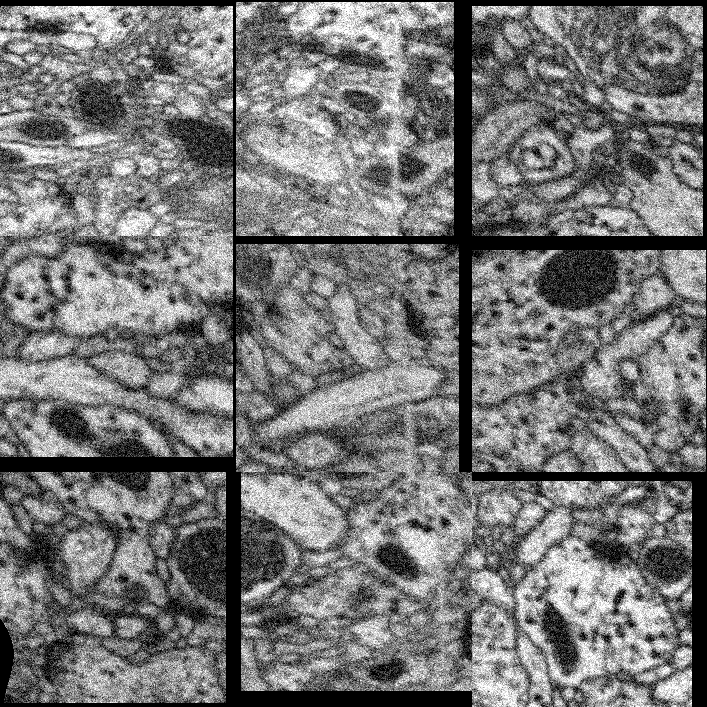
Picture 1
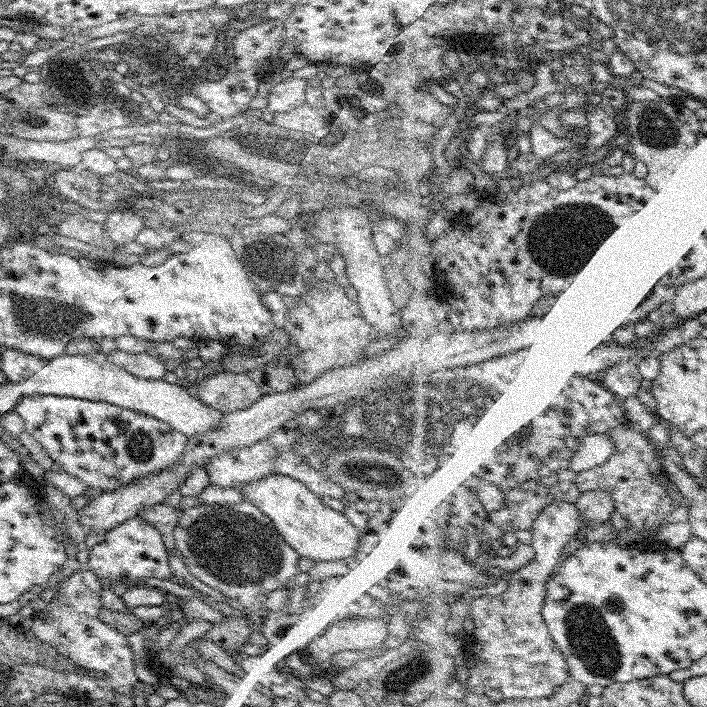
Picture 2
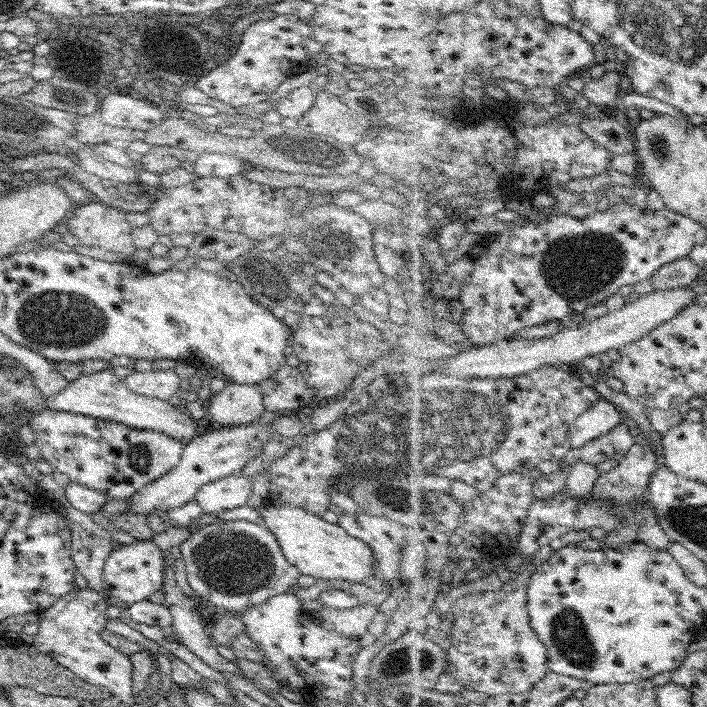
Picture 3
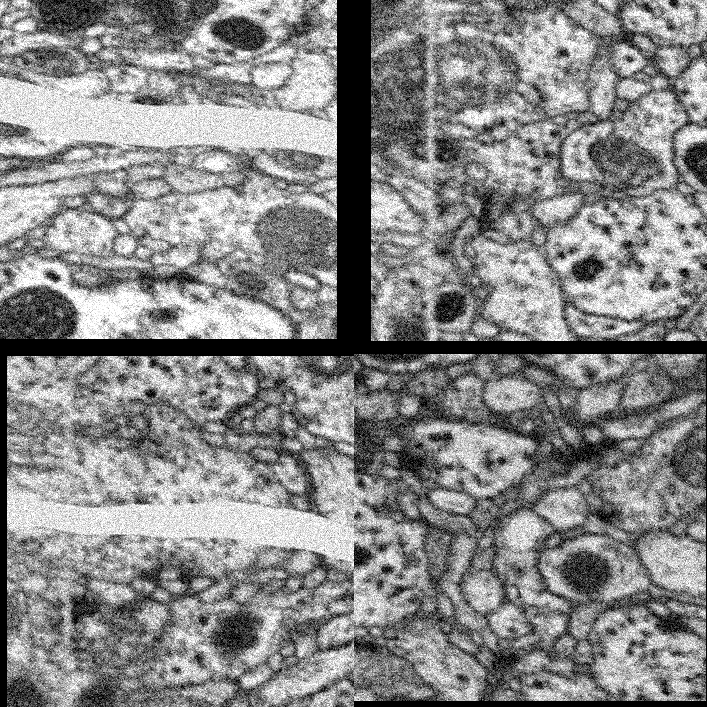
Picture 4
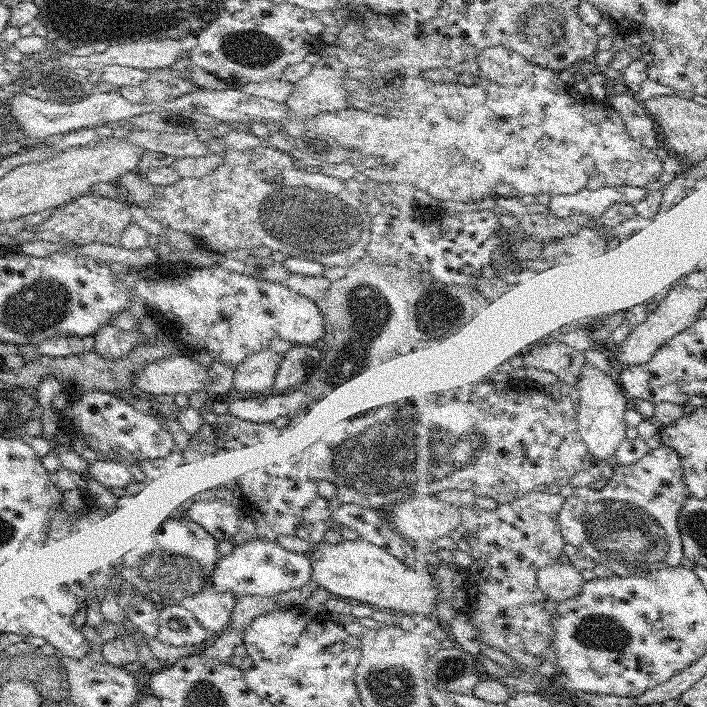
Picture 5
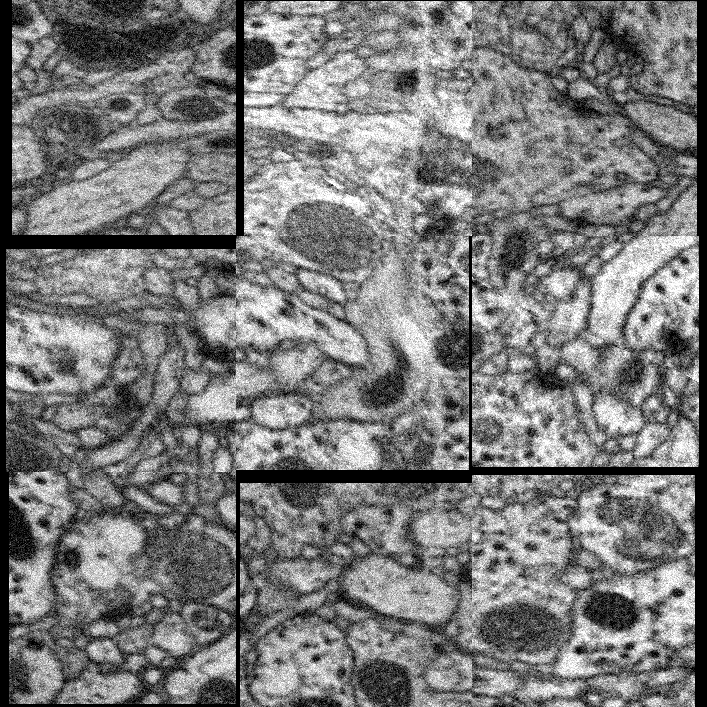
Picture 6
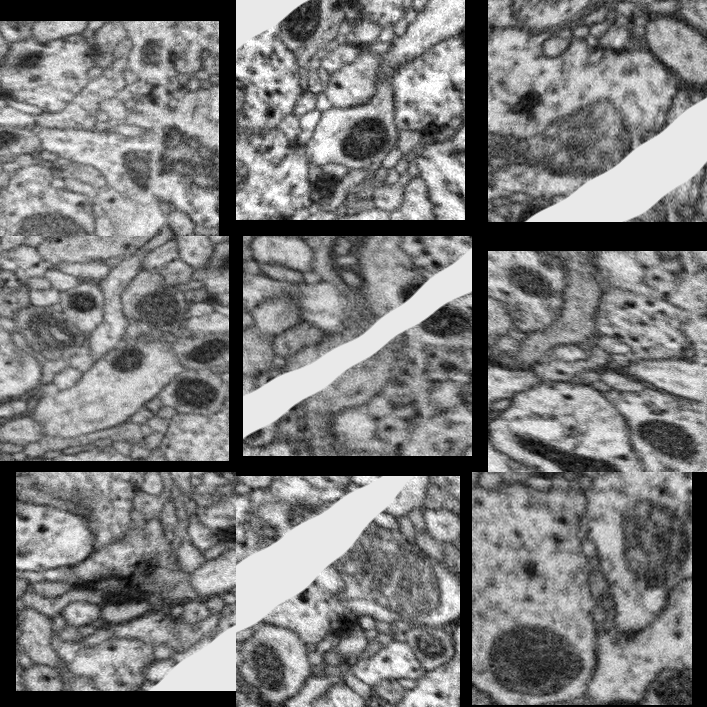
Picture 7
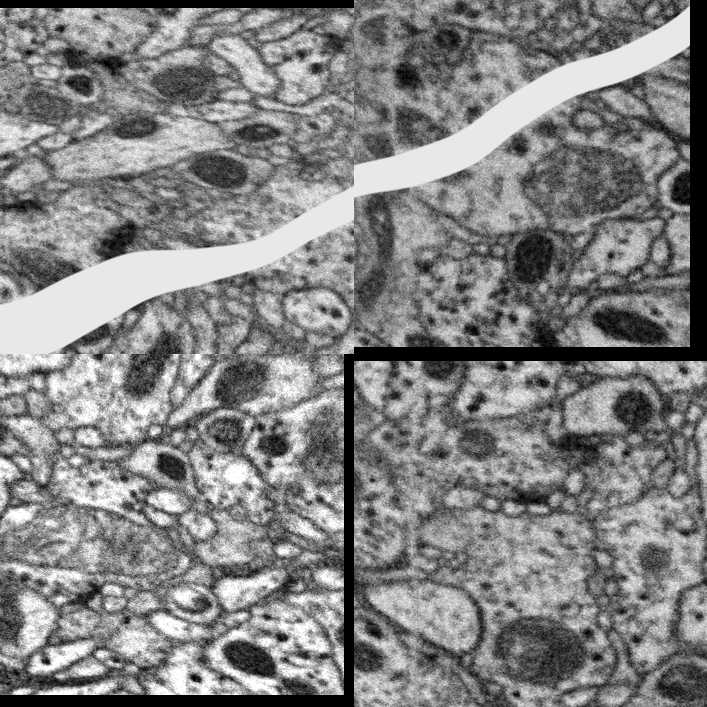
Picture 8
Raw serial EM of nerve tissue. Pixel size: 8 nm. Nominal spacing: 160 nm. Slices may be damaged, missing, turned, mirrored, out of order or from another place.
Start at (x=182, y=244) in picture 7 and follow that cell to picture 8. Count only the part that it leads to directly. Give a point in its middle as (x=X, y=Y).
(x=254, y=76)

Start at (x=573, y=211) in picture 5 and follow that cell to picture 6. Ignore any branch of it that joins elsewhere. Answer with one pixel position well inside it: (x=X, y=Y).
(x=610, y=207)

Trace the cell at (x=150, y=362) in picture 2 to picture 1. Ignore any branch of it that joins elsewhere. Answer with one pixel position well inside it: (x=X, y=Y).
(x=129, y=368)

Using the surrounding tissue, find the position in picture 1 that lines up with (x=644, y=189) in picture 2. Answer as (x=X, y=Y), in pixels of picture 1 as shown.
(x=642, y=215)

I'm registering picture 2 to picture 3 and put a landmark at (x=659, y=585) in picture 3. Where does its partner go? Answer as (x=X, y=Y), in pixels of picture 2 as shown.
(x=682, y=587)

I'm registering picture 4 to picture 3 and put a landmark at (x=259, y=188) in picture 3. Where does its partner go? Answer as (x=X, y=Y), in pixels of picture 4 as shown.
(x=240, y=189)

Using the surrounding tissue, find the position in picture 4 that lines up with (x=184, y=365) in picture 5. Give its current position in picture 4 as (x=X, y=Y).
(x=541, y=385)

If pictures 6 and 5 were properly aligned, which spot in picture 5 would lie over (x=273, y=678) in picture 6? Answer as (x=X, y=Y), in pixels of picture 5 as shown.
(x=262, y=670)

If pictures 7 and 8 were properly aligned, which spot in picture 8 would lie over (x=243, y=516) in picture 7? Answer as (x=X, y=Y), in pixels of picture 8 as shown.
(x=32, y=536)

